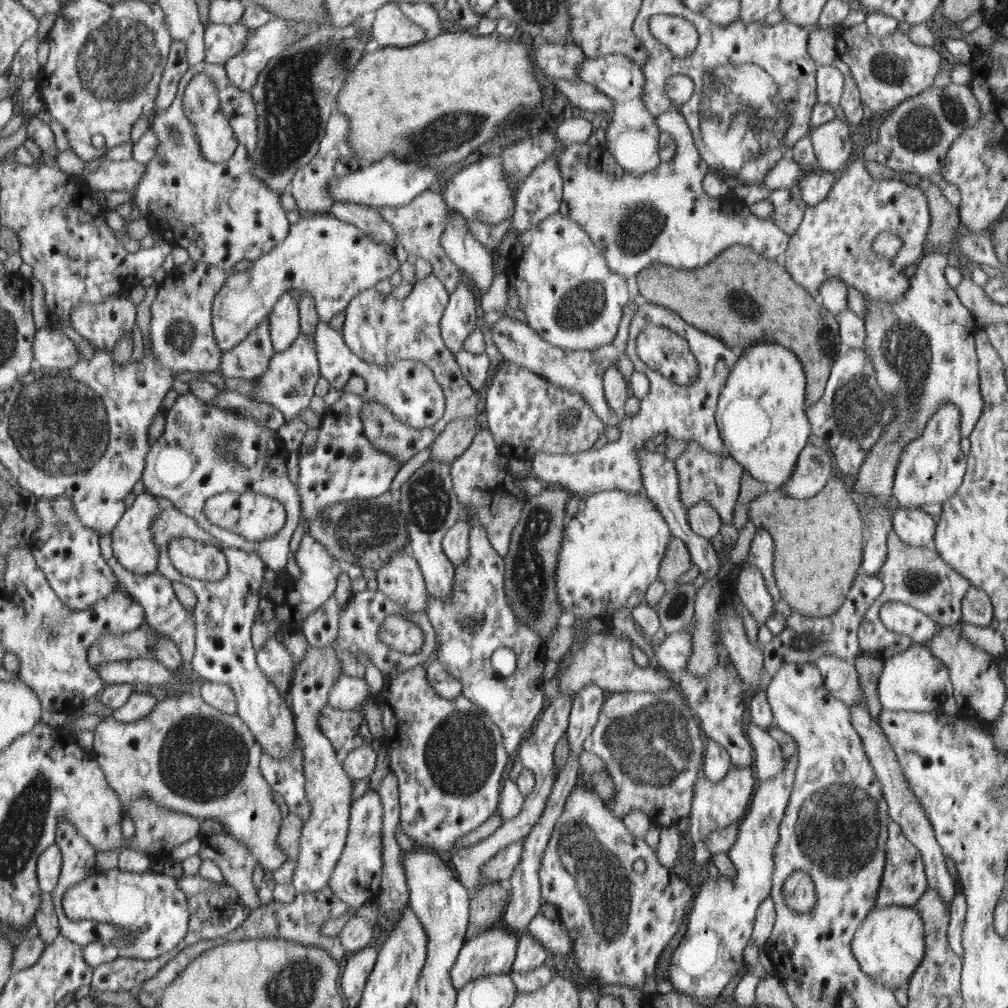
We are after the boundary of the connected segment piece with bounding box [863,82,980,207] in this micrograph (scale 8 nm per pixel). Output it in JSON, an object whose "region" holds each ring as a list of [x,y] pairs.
{"region":[[[951,82],[946,88],[932,86],[918,95],[908,97],[889,113],[877,118],[878,139],[864,149],[863,158],[866,162],[876,161],[894,171],[916,173],[930,179],[942,189],[944,197],[952,205],[959,207],[961,194],[958,187],[942,177],[944,157],[948,155],[952,142],[962,135],[964,129],[972,127],[978,117],[980,104],[969,85]]]}

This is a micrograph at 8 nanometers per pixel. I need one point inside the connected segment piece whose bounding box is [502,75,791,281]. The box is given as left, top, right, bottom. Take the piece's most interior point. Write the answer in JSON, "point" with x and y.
{"point":[664,216]}

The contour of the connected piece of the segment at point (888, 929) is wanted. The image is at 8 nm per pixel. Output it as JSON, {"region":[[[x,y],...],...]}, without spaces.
{"region":[[[906,905],[874,907],[852,937],[852,952],[860,968],[888,989],[908,986],[912,973],[922,963],[925,953],[925,930],[920,913]]]}

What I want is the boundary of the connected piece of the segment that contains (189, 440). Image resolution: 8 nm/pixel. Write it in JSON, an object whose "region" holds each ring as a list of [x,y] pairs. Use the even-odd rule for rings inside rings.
{"region":[[[188,393],[184,395],[180,395],[180,397],[176,397],[176,401],[174,401],[174,405],[169,409],[165,410],[165,419],[166,425],[163,434],[156,440],[156,442],[152,445],[152,450],[148,452],[148,464],[147,470],[144,471],[144,476],[142,477],[142,482],[145,488],[145,492],[148,494],[152,494],[156,497],[162,498],[166,503],[180,509],[180,512],[183,512],[186,516],[195,518],[195,521],[198,522],[199,526],[206,532],[211,533],[213,536],[219,539],[219,544],[224,548],[237,548],[248,553],[254,554],[256,556],[260,556],[260,560],[264,560],[264,564],[267,565],[267,568],[270,570],[274,570],[276,572],[282,571],[285,569],[286,562],[288,560],[288,554],[290,554],[290,540],[296,540],[296,532],[300,532],[300,520],[304,520],[304,501],[302,500],[302,496],[300,496],[300,485],[292,483],[292,472],[288,472],[288,460],[292,460],[292,449],[288,448],[286,444],[284,444],[283,440],[281,440],[280,435],[278,435],[278,430],[271,430],[266,422],[262,422],[260,420],[260,416],[256,416],[256,412],[240,412],[237,410],[229,410],[229,408],[221,408],[216,407],[212,403],[204,402],[204,400],[200,400],[200,396],[196,396],[193,393]],[[224,436],[224,446],[220,446],[220,438]],[[221,492],[255,492],[264,494],[264,496],[270,496],[280,501],[280,504],[284,507],[286,521],[284,527],[274,536],[260,541],[260,540],[246,540],[244,536],[240,536],[240,534],[236,534],[236,532],[232,532],[226,530],[226,528],[221,528],[220,526],[216,526],[216,524],[212,524],[210,520],[208,520],[208,516],[206,516],[206,502],[212,498],[212,496],[216,496],[216,494],[220,494]]]}

